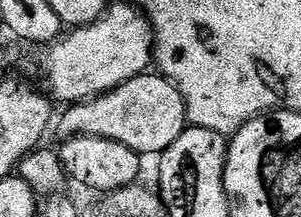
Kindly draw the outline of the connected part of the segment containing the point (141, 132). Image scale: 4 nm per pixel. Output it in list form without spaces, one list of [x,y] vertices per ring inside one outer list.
[[[146,72],[132,78],[111,92],[91,98],[88,102],[70,105],[61,118],[62,139],[77,138],[86,134],[92,138],[115,140],[127,144],[142,156],[164,154],[187,128],[183,96],[175,84],[171,84],[157,72]]]

